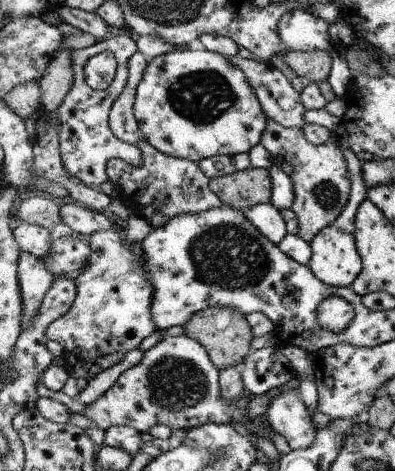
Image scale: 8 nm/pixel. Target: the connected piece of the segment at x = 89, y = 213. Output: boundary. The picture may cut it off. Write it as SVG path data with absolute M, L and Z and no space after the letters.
M69 199L61 205L60 215L64 224L83 236L89 237L101 231L112 230L111 221L101 212L81 207Z

